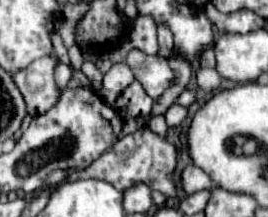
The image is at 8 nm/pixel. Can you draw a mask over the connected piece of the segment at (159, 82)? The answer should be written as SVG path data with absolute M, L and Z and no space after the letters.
M132 50L128 54L128 66L150 98L158 98L174 80L174 72L162 56L146 56L140 50Z

